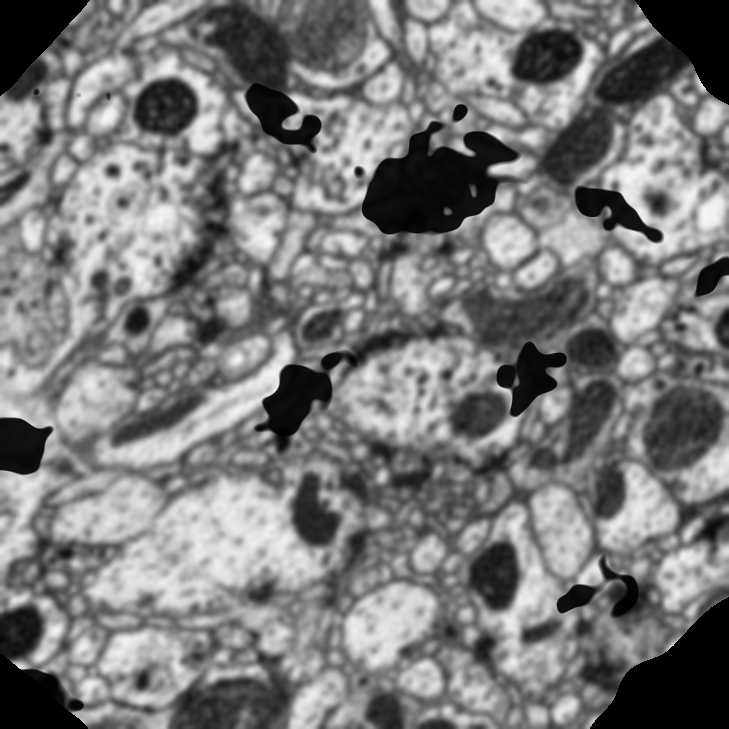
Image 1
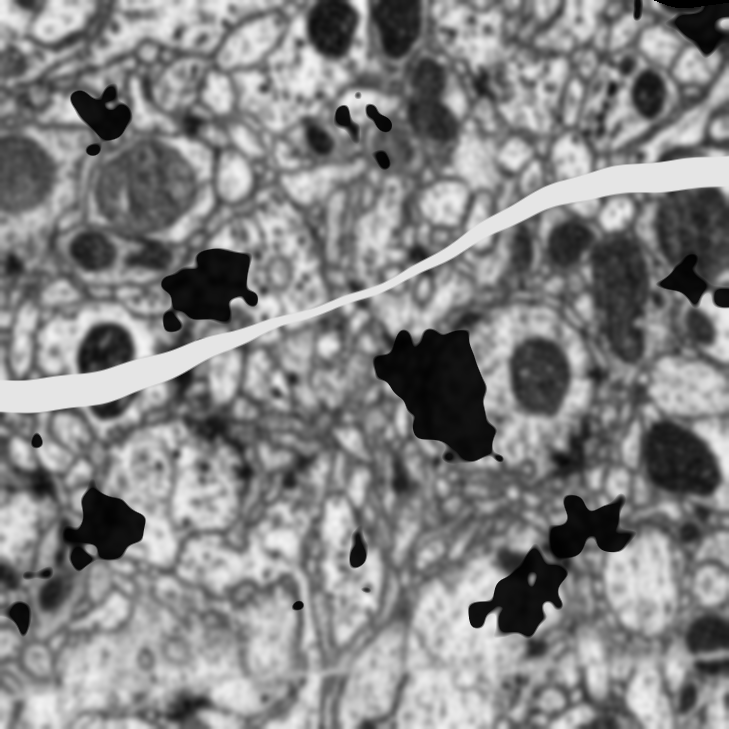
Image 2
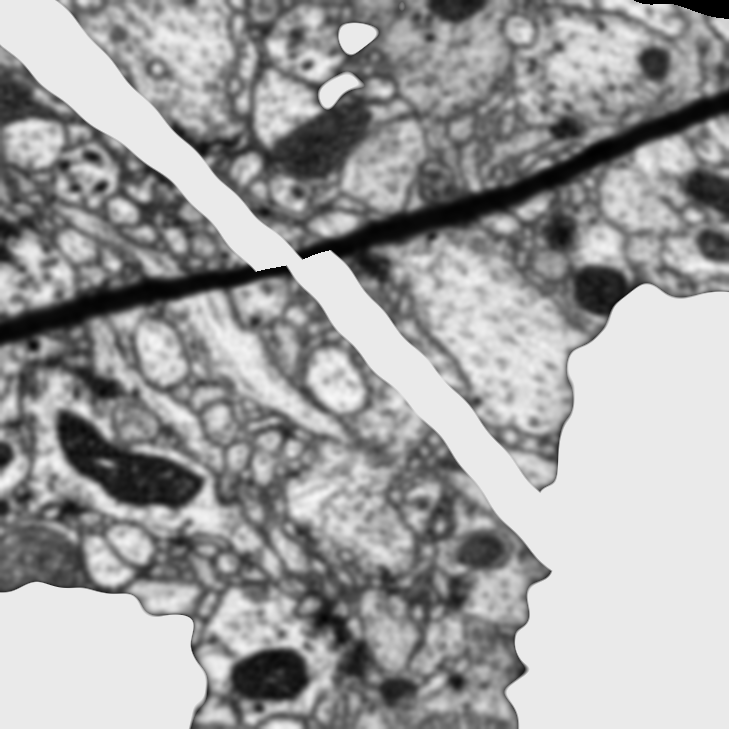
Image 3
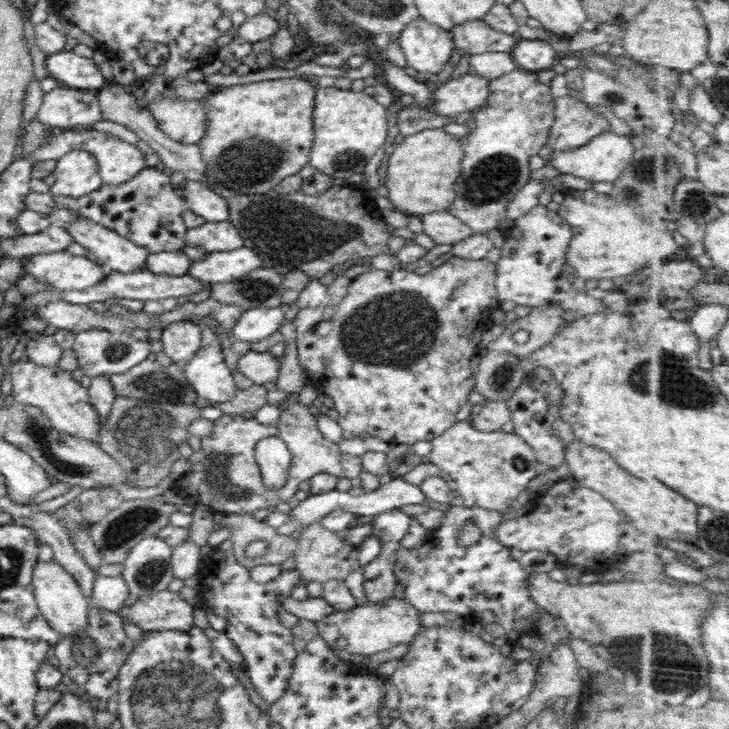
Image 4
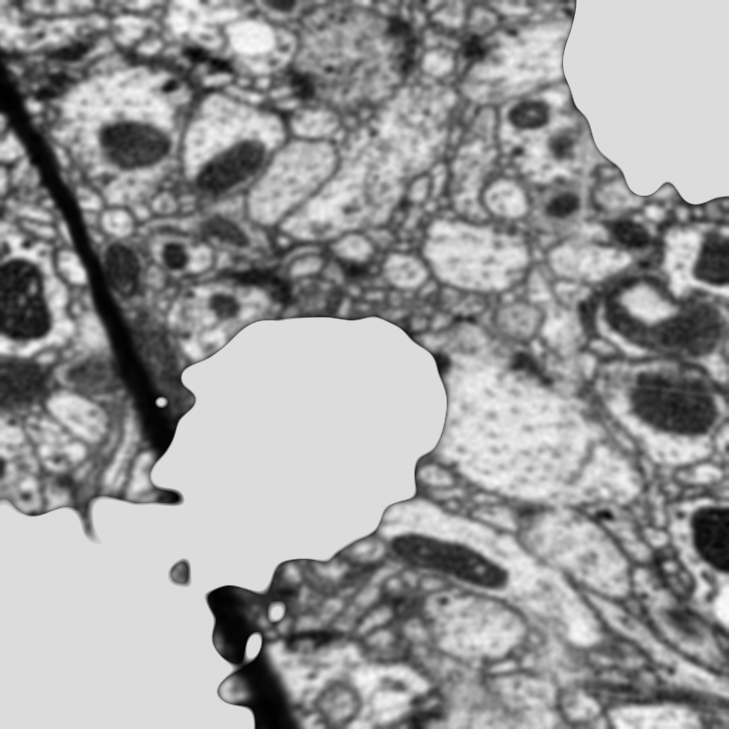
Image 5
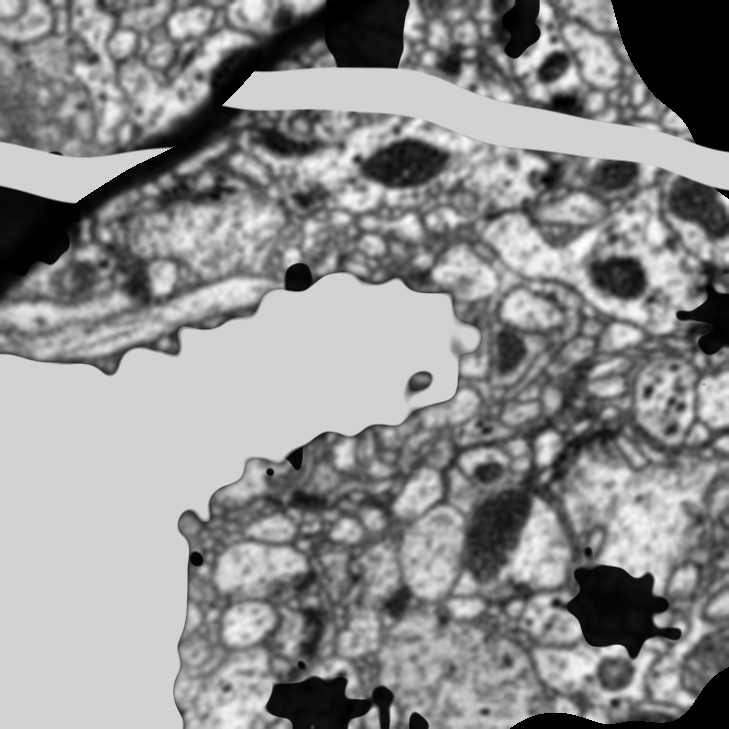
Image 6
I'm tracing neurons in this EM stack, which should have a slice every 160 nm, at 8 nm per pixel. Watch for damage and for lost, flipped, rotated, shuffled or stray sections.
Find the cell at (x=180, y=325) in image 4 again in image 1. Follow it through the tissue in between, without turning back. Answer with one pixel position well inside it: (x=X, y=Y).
(x=617, y=267)

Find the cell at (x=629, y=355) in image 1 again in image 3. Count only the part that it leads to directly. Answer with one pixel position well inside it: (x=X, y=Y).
(x=247, y=166)

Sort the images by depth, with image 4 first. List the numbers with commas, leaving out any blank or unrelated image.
4, 2, 1, 5, 6, 3

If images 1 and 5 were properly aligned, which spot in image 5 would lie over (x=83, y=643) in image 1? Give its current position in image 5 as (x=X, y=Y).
(x=695, y=480)

